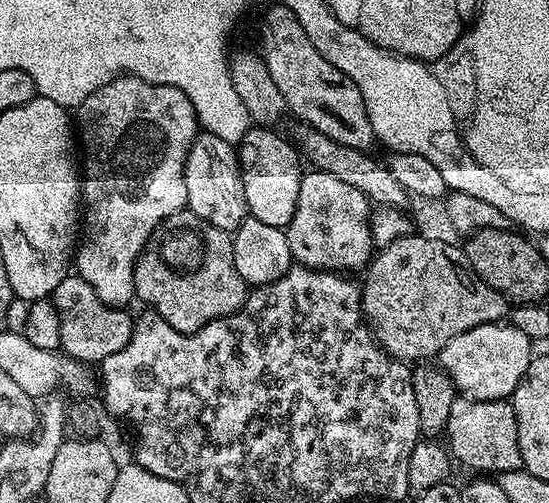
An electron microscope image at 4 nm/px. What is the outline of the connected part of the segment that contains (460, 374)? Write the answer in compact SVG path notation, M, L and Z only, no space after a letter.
M509 321L477 325L459 336L453 337L437 356L438 366L455 383L456 392L465 393L469 399L506 399L517 389L525 369L533 358L533 341L521 329Z

